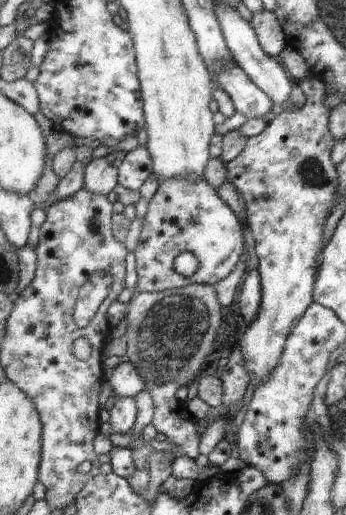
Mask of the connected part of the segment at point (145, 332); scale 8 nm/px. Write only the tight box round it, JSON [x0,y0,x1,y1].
[126,283,225,461]

